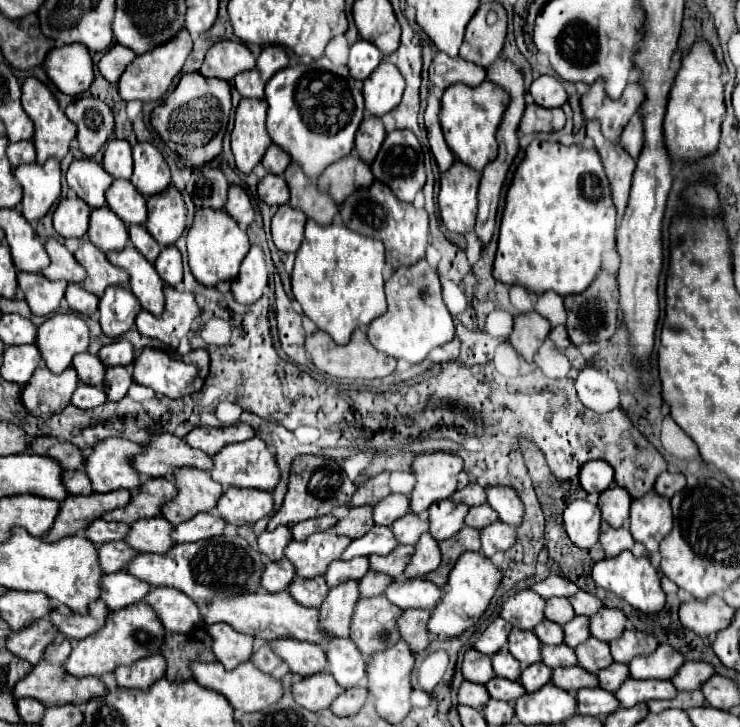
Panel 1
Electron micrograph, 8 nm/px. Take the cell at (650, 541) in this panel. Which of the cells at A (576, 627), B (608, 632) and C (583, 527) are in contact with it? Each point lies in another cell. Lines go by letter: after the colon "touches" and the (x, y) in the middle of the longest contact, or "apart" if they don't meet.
A: apart
B: apart
C: apart

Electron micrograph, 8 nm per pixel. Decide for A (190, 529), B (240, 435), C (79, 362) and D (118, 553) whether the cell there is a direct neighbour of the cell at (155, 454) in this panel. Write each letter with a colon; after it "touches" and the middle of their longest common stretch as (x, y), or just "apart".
A: apart
B: touches (196, 448)
C: apart
D: apart

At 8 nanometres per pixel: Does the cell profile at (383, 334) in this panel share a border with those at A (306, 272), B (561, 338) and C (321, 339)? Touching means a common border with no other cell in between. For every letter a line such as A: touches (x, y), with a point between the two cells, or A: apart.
A: touches (386, 303)
B: apart
C: touches (377, 348)

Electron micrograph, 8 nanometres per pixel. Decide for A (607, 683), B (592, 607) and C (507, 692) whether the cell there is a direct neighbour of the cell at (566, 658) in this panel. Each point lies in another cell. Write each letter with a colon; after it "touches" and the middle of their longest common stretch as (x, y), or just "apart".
A: apart
B: apart
C: apart

